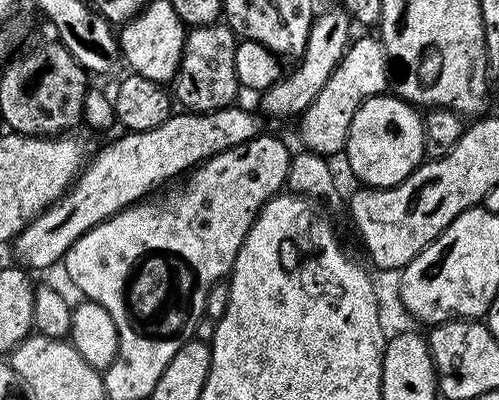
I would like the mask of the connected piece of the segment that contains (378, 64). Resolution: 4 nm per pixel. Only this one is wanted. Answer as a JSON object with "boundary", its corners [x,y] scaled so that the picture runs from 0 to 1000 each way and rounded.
{"boundary":[[[715,88],[699,108],[681,163],[653,195],[653,215],[637,235],[637,245],[617,273],[601,283],[601,350],[619,380],[633,380],[639,390],[665,395],[671,380],[687,383],[697,365],[701,305],[709,305],[709,285],[717,285],[717,265],[745,240],[768,240],[782,220],[782,153],[770,108],[760,88]]]}

